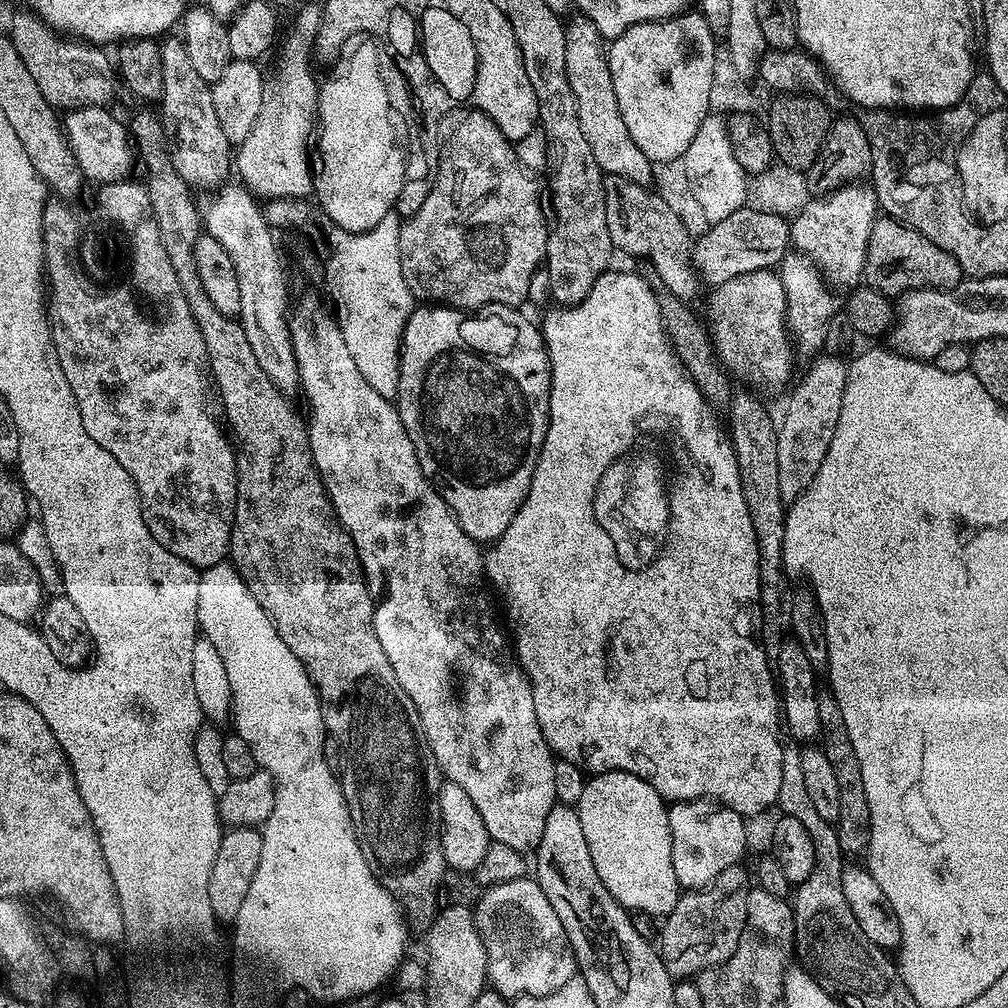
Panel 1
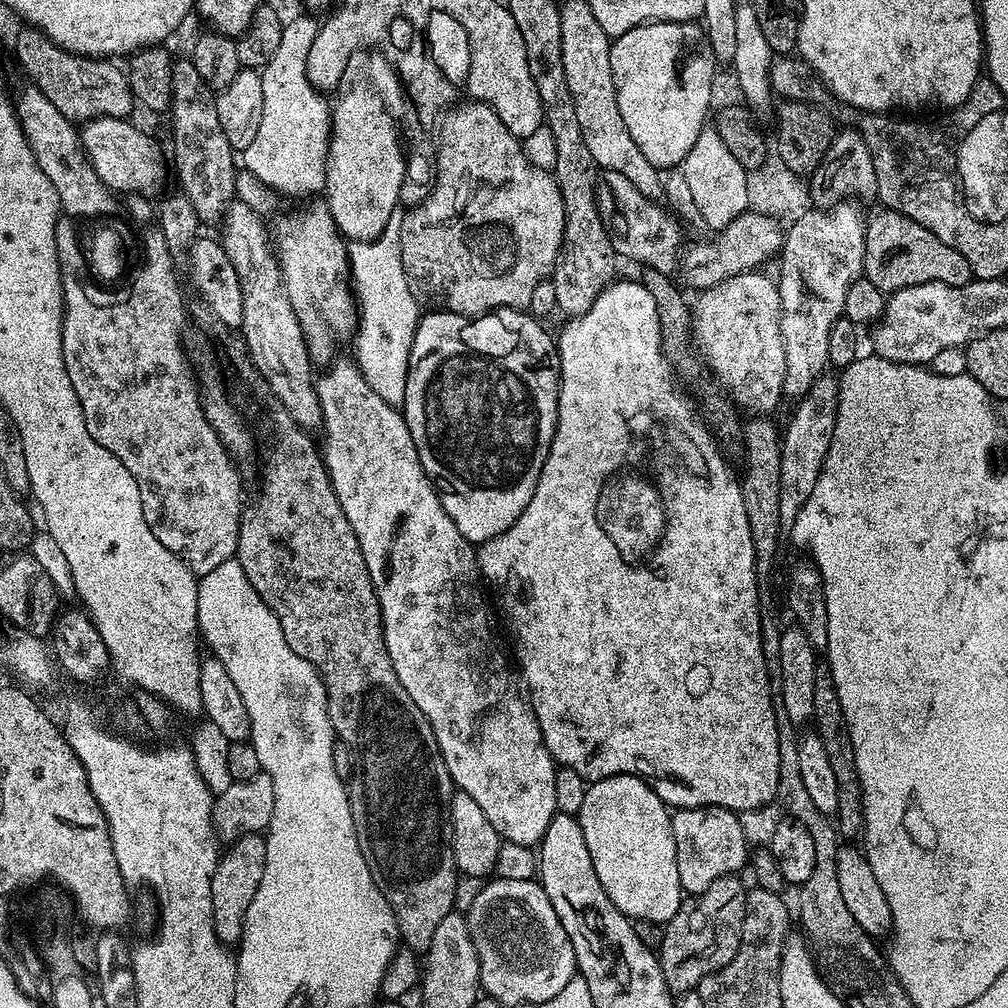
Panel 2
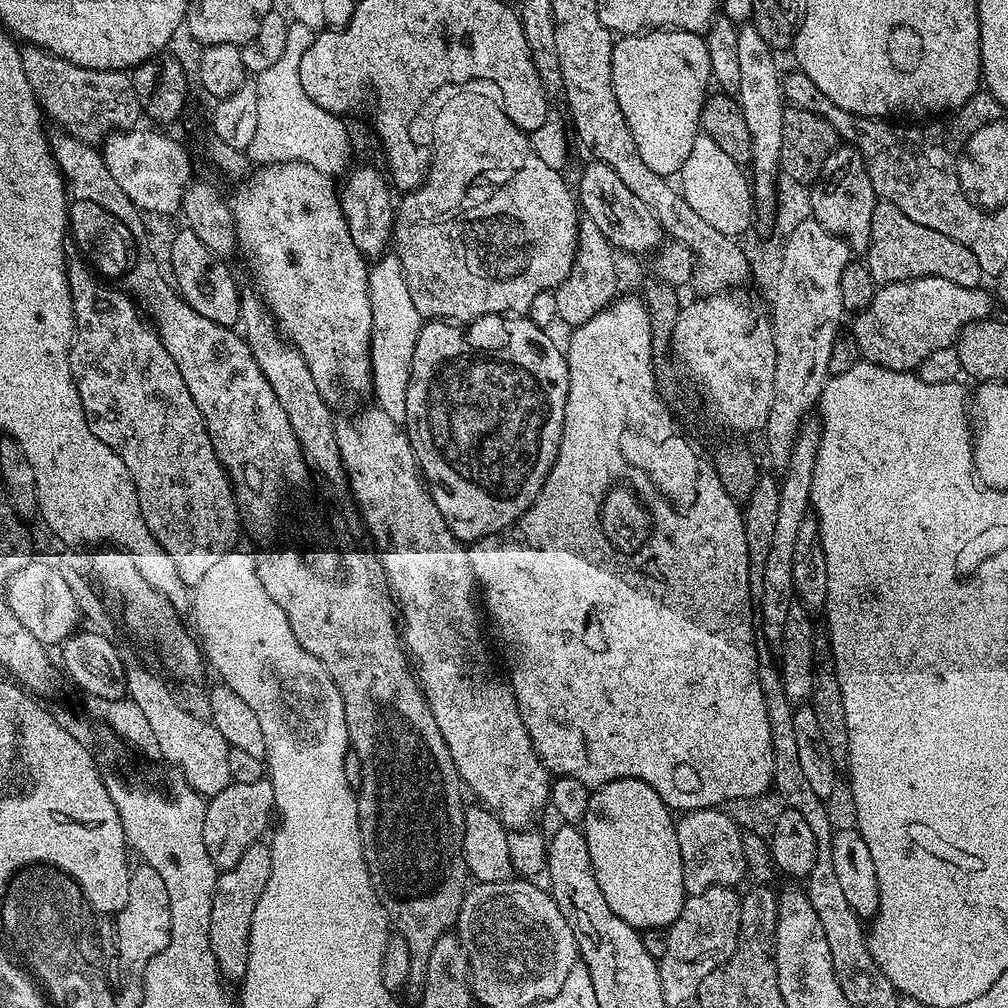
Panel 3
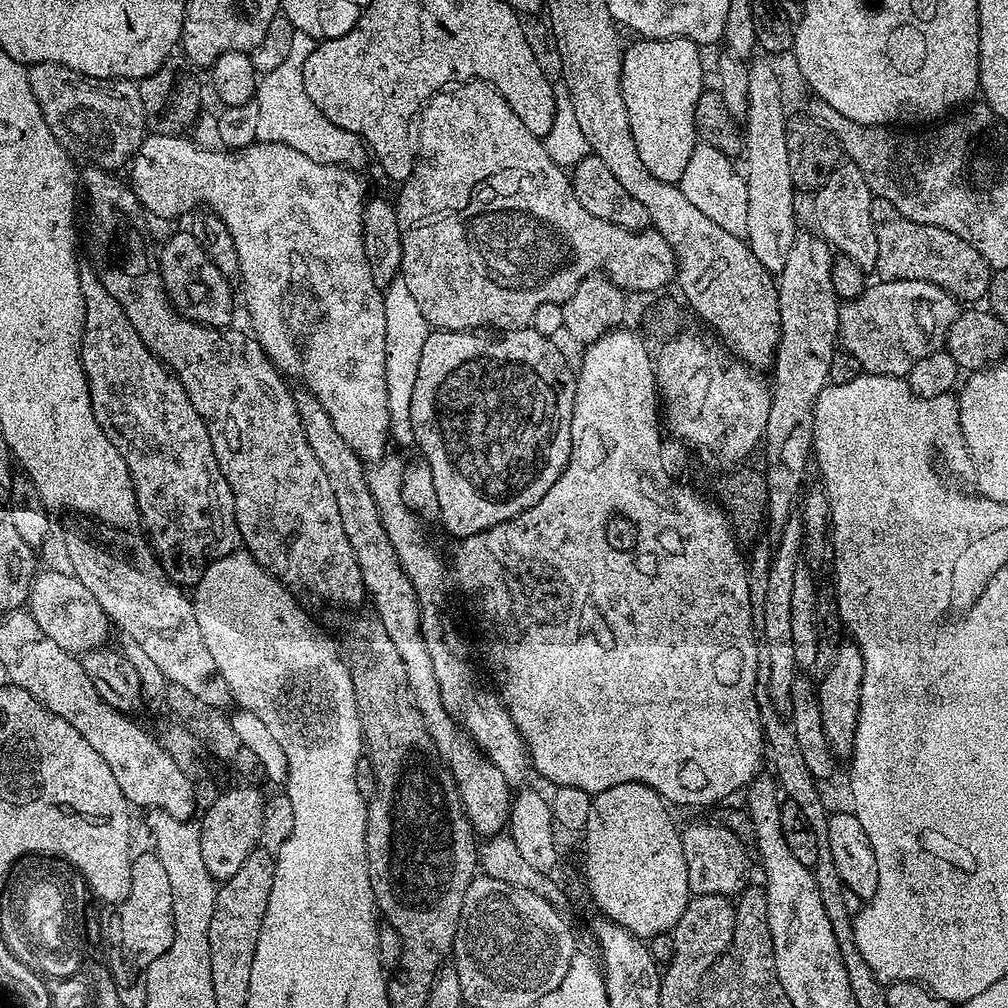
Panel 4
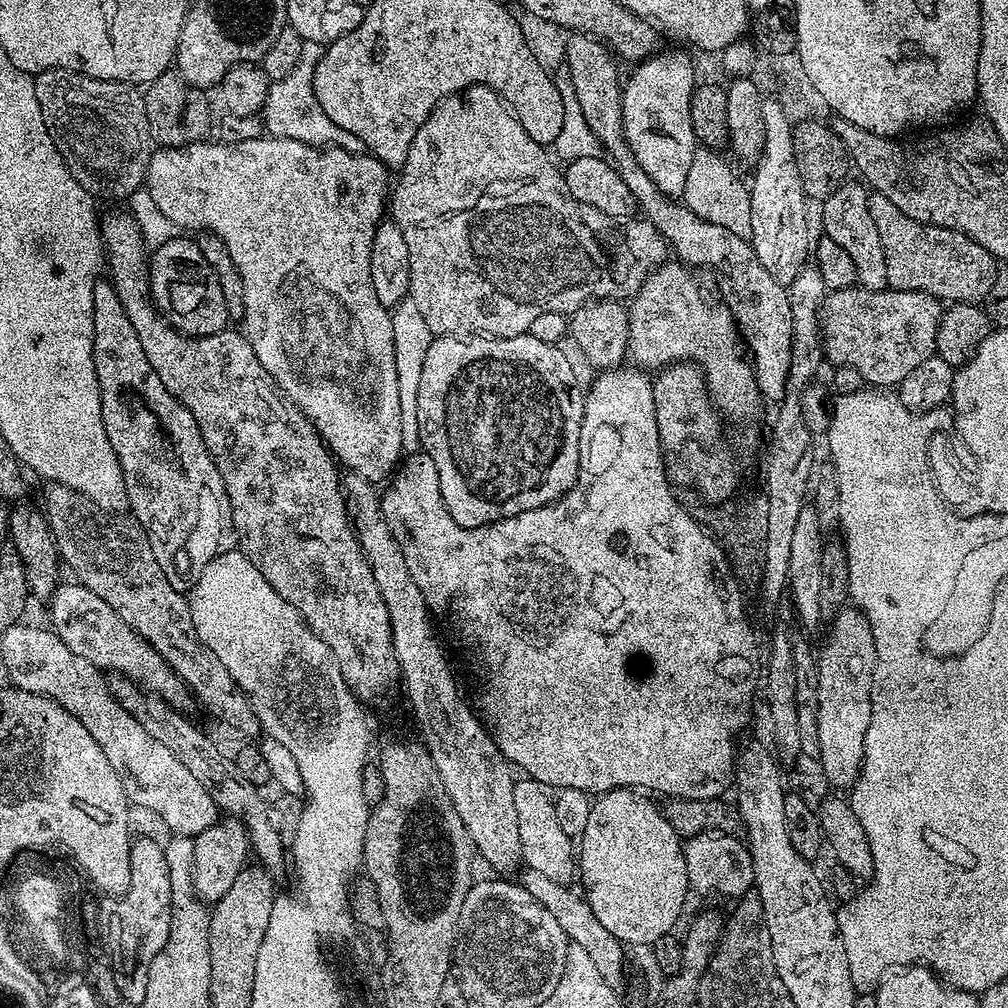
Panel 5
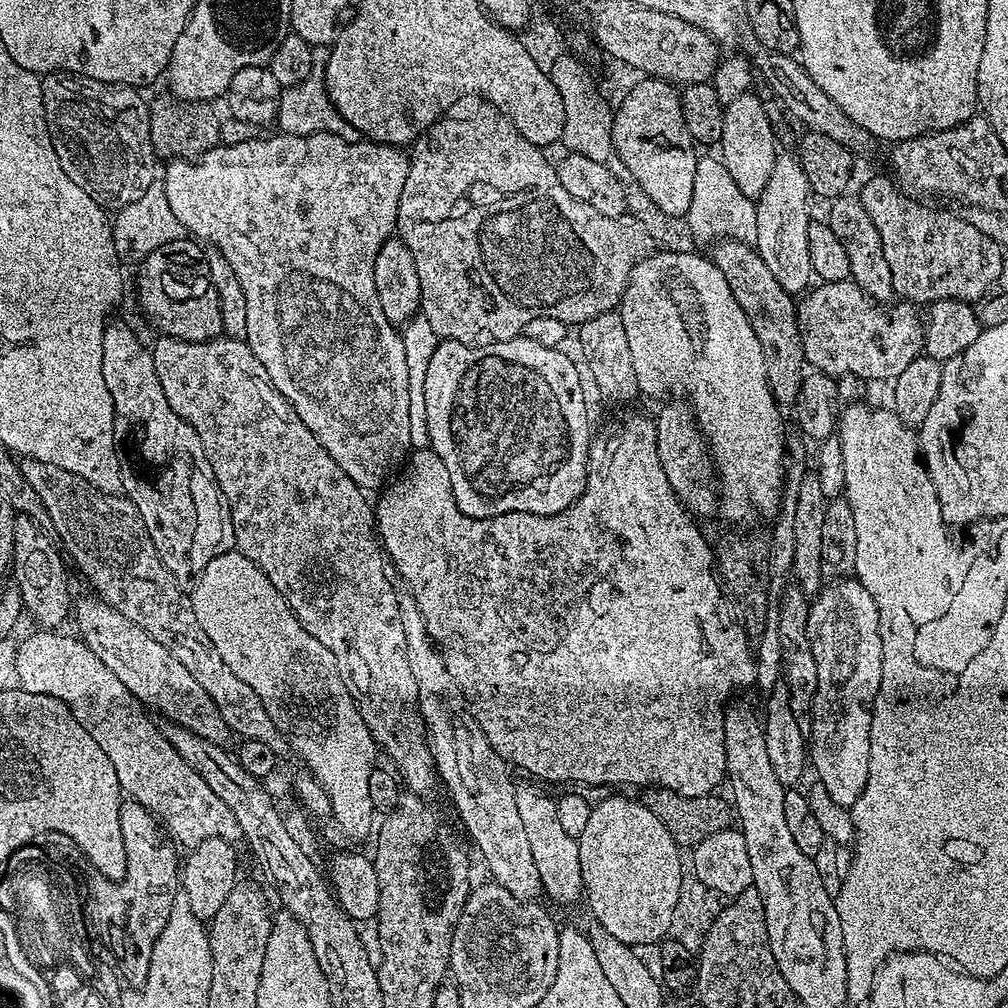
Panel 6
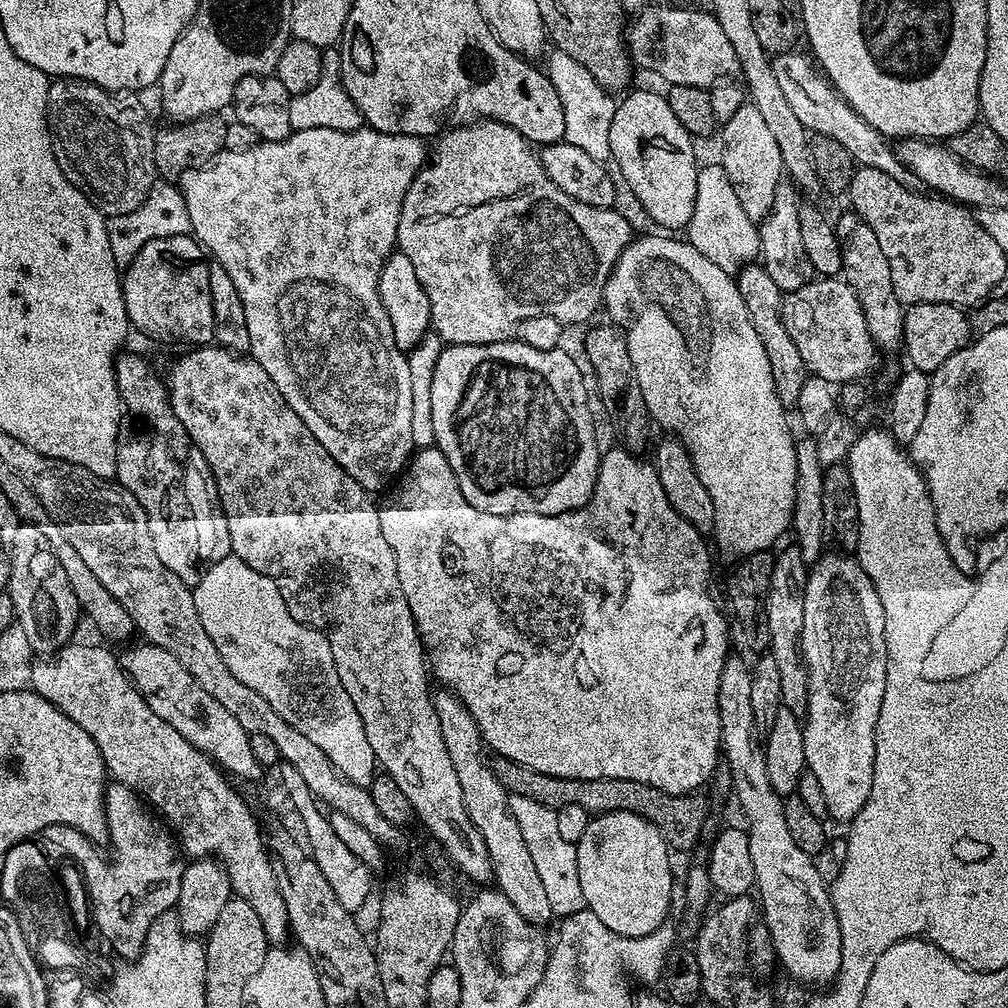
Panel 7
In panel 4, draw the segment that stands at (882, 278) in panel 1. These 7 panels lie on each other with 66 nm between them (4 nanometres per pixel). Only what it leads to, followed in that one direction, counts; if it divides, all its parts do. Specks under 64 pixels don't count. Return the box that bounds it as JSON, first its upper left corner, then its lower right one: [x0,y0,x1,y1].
[872,199,994,302]

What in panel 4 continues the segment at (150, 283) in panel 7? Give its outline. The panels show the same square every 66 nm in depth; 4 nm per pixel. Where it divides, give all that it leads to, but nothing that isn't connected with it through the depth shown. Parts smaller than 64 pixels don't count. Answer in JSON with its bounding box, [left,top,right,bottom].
[158,231,233,328]

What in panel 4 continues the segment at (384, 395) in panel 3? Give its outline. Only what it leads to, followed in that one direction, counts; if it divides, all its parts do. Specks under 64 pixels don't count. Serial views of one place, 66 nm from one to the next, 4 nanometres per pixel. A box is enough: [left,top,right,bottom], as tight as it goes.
[383,278,429,448]

